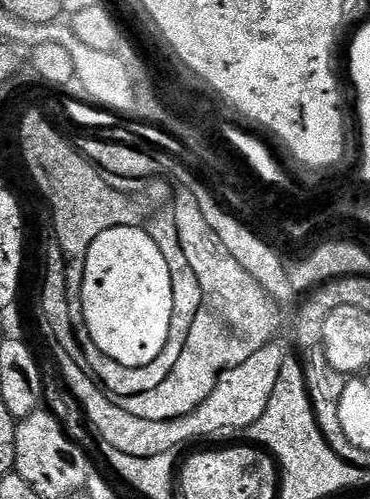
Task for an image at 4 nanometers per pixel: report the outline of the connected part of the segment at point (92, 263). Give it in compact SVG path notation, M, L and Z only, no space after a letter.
M142 227L105 230L105 234L101 234L101 238L93 242L93 246L89 246L85 262L81 320L91 336L91 344L111 364L120 364L122 368L149 366L149 362L159 360L165 353L171 317L173 289L168 265L150 234Z

